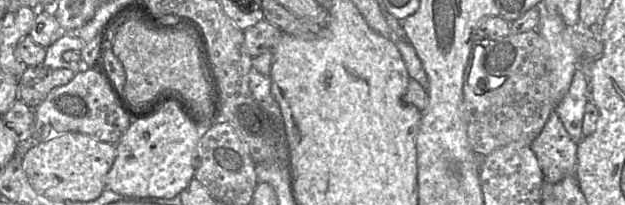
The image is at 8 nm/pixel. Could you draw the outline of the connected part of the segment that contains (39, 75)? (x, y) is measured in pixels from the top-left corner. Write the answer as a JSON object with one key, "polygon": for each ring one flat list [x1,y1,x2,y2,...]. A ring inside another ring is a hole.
{"polygon":[[43,64,25,67,18,80,18,98,32,109,38,107,51,90,72,81,75,73,69,69,52,69]]}

